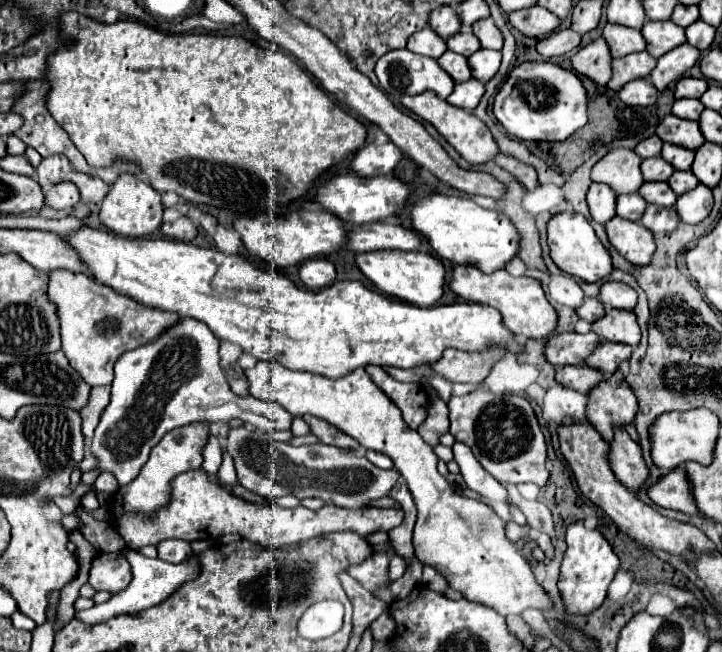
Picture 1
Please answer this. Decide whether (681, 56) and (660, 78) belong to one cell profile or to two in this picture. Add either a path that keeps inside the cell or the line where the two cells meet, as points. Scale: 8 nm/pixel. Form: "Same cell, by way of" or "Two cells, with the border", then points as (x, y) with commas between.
Same cell, by way of (661, 80)

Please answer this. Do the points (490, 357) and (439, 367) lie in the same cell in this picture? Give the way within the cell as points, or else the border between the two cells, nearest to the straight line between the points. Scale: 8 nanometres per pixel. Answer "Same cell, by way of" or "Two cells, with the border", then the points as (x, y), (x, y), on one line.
Same cell, by way of (467, 369)

